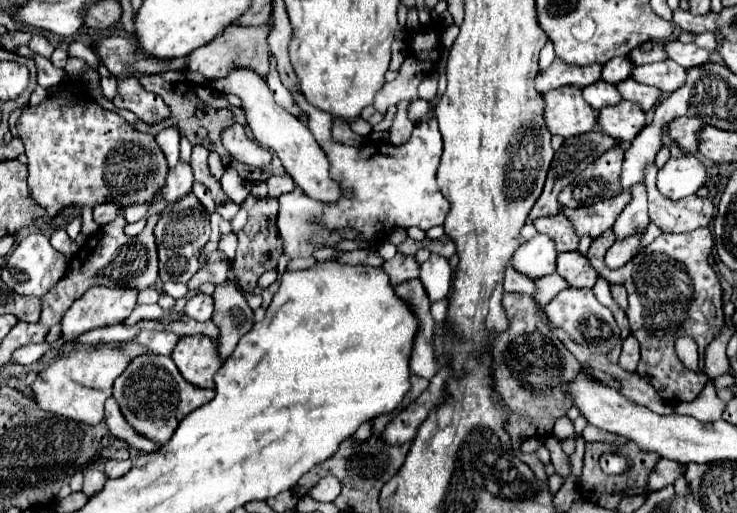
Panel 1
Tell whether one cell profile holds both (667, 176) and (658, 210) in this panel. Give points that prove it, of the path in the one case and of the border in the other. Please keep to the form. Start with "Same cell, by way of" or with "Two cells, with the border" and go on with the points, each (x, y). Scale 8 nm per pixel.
Two cells, with the border (659, 170), (656, 185), (658, 191), (664, 197), (667, 197), (672, 201), (679, 201), (680, 199), (685, 199), (686, 197), (696, 194)

